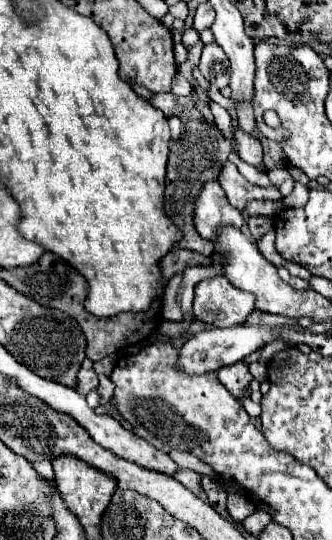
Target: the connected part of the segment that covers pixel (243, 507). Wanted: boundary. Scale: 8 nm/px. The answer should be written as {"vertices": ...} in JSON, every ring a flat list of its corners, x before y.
{"vertices":[[231,493,227,499,227,511,233,517,233,521,243,521,247,515,255,511,255,505,245,495]]}

